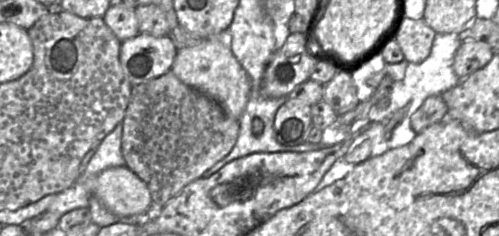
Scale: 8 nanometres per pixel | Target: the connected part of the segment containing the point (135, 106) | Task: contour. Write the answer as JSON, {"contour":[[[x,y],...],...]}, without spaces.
{"contour":[[[169,70],[162,76],[132,86],[130,100],[122,121],[122,155],[126,166],[148,187],[153,206],[161,208],[187,184],[226,157],[234,147],[239,121],[230,117],[221,105],[208,95],[187,86]]]}

